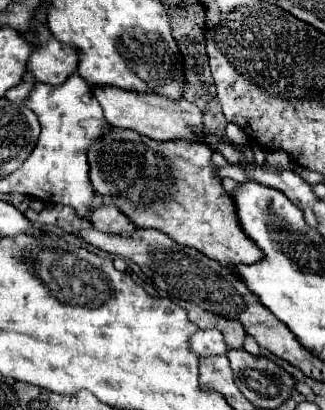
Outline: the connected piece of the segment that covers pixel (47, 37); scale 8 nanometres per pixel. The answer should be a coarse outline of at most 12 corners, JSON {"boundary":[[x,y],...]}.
{"boundary":[[37,26],[27,68],[37,82],[59,86],[77,70],[73,46]]}

